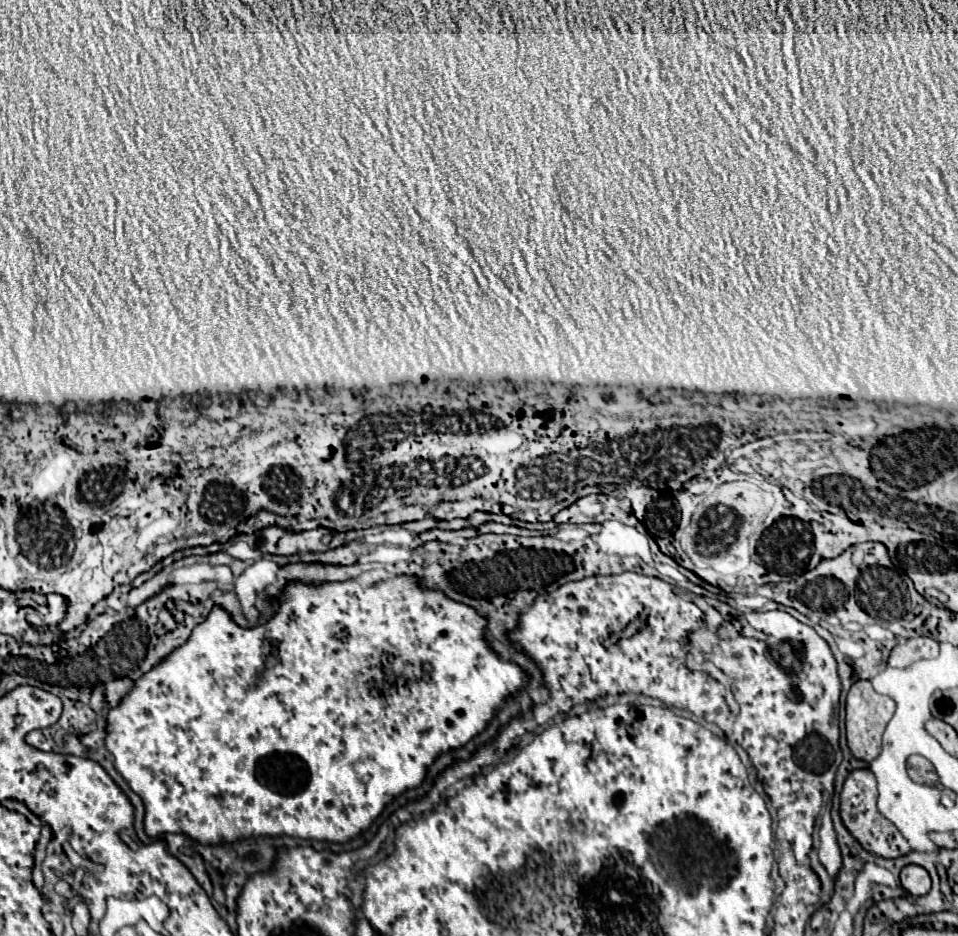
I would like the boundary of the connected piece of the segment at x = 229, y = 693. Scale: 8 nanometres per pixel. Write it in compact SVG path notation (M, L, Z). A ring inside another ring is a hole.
M391 576L387 580L377 582L375 586L363 588L357 580L345 582L323 582L323 584L305 584L299 580L289 582L281 594L273 600L277 612L265 624L253 628L241 628L233 622L231 614L223 606L213 606L209 616L197 624L185 644L175 648L165 660L145 672L139 680L133 682L131 690L123 696L123 700L109 710L105 722L105 748L115 758L117 772L125 778L135 794L141 796L145 804L145 834L155 838L167 832L183 832L191 840L205 844L205 846L221 846L221 844L235 844L239 840L257 838L257 836L293 836L303 840L325 840L325 842L339 842L345 844L357 838L363 830L377 820L391 798L401 796L403 792L417 788L425 780L425 770L435 762L439 754L449 752L449 740L453 740L453 750L465 746L477 734L481 734L487 724L497 716L501 704L513 696L517 696L527 684L529 676L523 668L511 660L501 658L489 640L487 640L487 618L481 616L475 608L461 604L441 590L423 588L417 582L417 576ZM419 662L431 664L431 680L429 682L399 682L391 696L379 696L377 690L385 688L385 684L373 684L373 678L383 678L379 670L381 664L389 664L395 672L401 672L405 678L417 676ZM271 758L279 758L281 762L281 782L275 778L267 778L265 764Z

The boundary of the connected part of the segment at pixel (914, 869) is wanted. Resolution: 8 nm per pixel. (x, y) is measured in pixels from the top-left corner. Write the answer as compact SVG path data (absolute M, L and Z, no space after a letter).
M907 864L901 870L901 884L909 894L925 896L925 892L929 892L929 888L931 888L931 878L923 866Z

